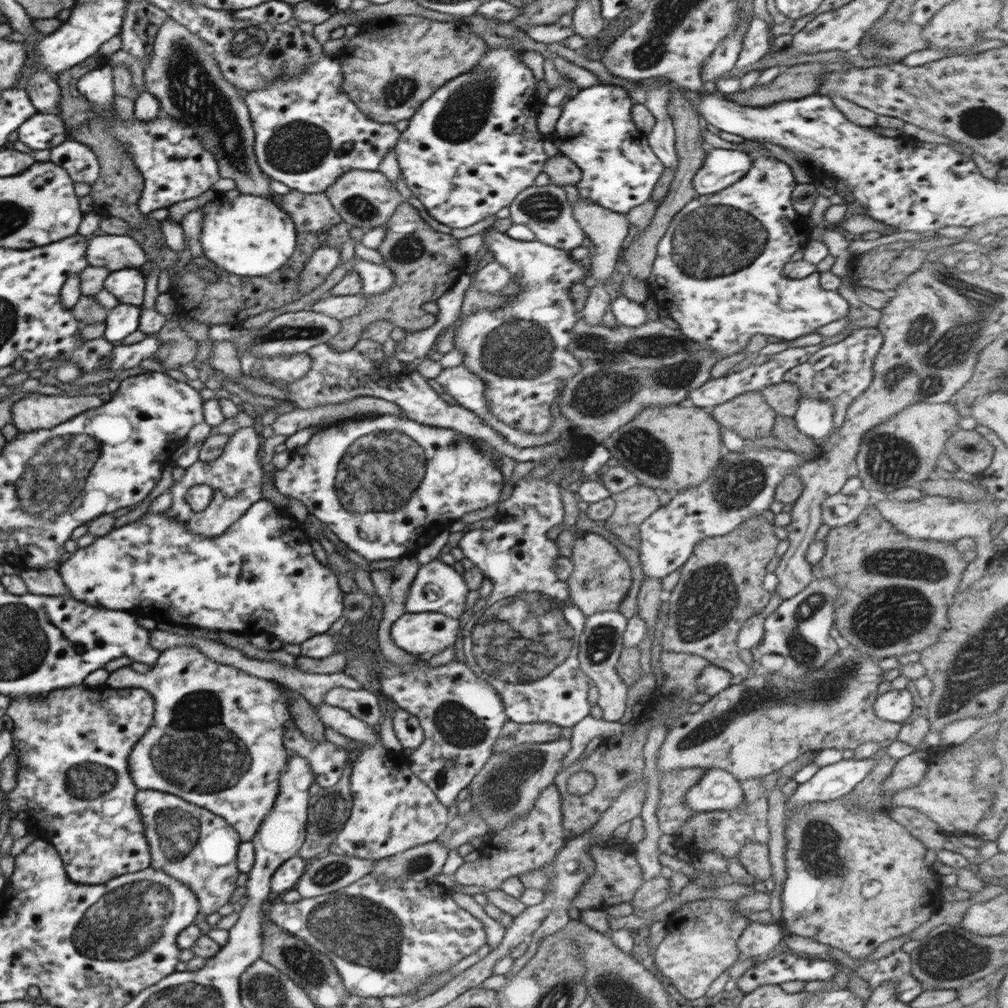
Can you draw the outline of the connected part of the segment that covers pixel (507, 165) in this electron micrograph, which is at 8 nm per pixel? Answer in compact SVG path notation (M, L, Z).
M511 46L486 49L485 55L478 61L474 69L456 76L456 78L448 81L445 85L437 88L433 95L416 109L416 112L409 118L407 128L400 133L394 151L401 175L409 191L422 202L434 220L445 226L450 226L452 229L473 226L486 217L496 214L502 208L508 207L515 199L515 196L518 196L519 192L534 184L534 179L540 172L543 172L545 162L549 159L543 147L543 141L546 137L537 129L539 109L540 101L536 92L536 80L530 68L522 63L522 50L516 50L516 48Z

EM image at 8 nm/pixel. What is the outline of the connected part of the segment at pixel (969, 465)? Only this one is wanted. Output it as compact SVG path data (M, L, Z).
M958 430L945 442L945 454L957 468L977 477L990 466L994 453L992 444L975 430Z

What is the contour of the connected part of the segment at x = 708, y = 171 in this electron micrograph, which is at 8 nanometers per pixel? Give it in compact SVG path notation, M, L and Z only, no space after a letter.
M712 148L694 175L694 190L699 195L714 194L738 182L752 163L751 156L740 149Z

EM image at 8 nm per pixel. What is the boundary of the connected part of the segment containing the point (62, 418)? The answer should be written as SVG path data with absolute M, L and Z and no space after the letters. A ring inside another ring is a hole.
M32 393L11 406L11 422L22 433L57 427L67 420L102 406L96 395L77 396Z

